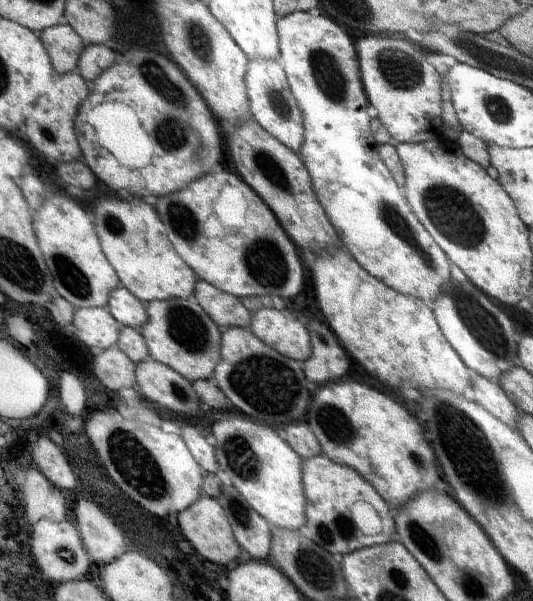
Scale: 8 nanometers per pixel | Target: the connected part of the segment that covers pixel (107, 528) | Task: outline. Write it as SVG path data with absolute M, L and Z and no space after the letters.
M82 499L74 507L74 517L82 543L94 563L110 563L112 559L128 553L120 529L98 509L98 505Z

